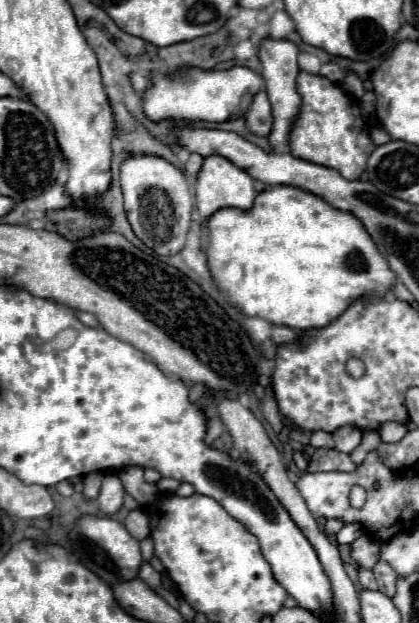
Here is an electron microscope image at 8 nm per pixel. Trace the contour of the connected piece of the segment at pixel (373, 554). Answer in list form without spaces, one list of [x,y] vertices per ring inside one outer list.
[[[363,535],[361,539],[351,543],[351,557],[353,561],[357,561],[357,565],[373,569],[373,565],[379,561],[379,541]]]

